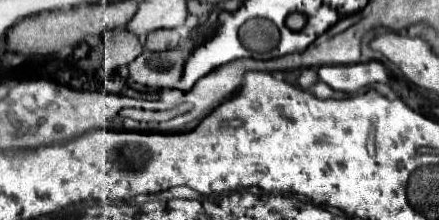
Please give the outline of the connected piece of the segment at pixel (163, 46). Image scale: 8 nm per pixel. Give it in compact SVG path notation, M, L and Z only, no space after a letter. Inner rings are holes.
M154 30L146 38L146 48L152 52L162 52L178 46L180 34L176 30Z

